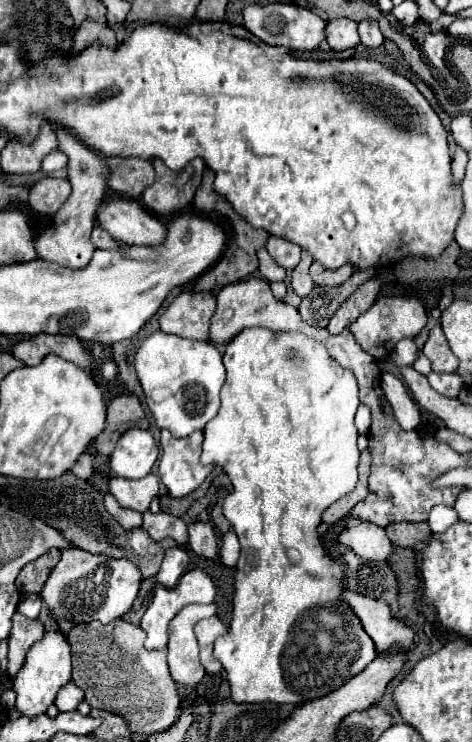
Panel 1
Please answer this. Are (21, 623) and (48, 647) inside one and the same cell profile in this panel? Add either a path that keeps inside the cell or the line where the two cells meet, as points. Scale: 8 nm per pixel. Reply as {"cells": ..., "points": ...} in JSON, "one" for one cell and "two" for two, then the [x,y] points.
{"cells":"two","points":[[11,680],[15,679],[19,670],[23,667],[28,649],[33,644],[39,642],[39,640],[42,640],[45,637],[46,631]]}

